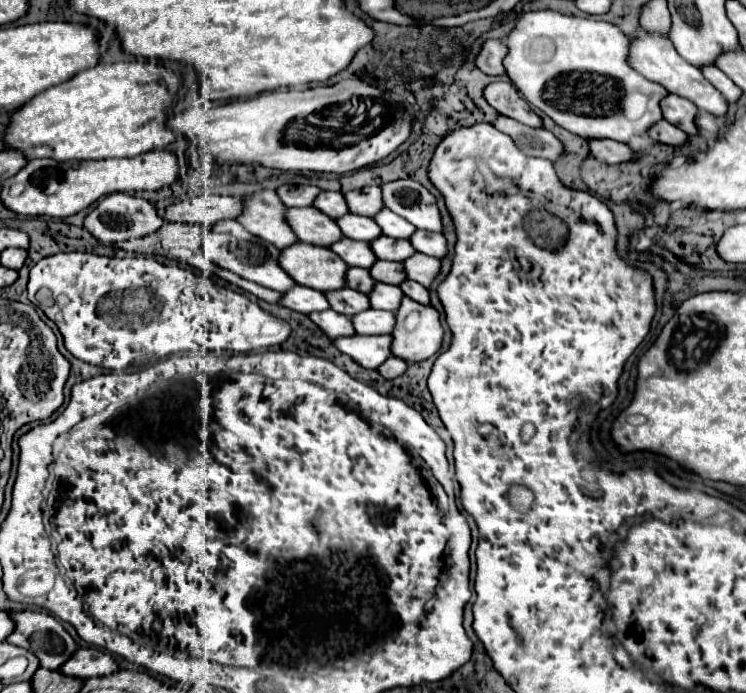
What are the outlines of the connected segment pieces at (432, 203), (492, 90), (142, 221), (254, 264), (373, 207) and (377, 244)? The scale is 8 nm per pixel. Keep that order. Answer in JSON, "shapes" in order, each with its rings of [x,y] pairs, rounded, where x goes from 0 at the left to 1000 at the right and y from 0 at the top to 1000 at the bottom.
{"shapes":[[[[528,260],[509,268],[515,297],[550,323],[574,335],[592,335],[584,286],[558,260]]],[[[660,118],[649,127],[649,144],[673,167],[689,170],[708,182],[727,185],[724,170],[710,159],[708,147],[702,147],[692,127],[684,118]]],[[[164,277],[139,283],[126,303],[118,306],[118,312],[113,315],[113,329],[134,349],[164,349],[164,346],[174,346],[174,343],[190,343],[204,338],[206,332],[212,332],[220,320],[214,320],[214,309],[206,300],[206,294],[190,289],[190,286],[180,286]]],[[[292,317],[287,323],[279,323],[273,329],[271,361],[273,361],[276,375],[287,378],[290,384],[300,390],[319,395],[327,404],[343,407],[354,416],[381,421],[397,413],[391,401],[386,401],[386,395],[381,395],[381,390],[375,390],[375,381],[370,378],[370,369],[375,361],[370,355],[359,355],[359,349],[349,349],[349,343],[338,343],[338,338],[330,338],[330,332],[316,317]]],[[[491,268],[485,274],[472,274],[472,277],[461,277],[464,294],[466,300],[491,300],[491,303],[480,303],[472,309],[483,309],[483,312],[499,312],[507,303],[512,303],[512,286],[509,286],[509,271],[507,268]]],[[[507,341],[496,349],[496,358],[507,375],[531,375],[539,378],[542,372],[552,369],[558,361],[547,355],[547,346],[528,346],[520,341]]]]}

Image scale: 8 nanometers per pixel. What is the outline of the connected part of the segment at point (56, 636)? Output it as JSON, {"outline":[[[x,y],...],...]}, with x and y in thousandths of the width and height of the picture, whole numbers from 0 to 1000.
{"outline":[[[48,880],[13,883],[13,889],[19,895],[19,912],[8,921],[8,926],[46,941],[51,947],[56,964],[78,967],[97,947],[97,941],[102,938],[102,926],[97,924],[97,918],[83,906],[83,900],[72,889],[67,889],[62,883],[48,883]]]}

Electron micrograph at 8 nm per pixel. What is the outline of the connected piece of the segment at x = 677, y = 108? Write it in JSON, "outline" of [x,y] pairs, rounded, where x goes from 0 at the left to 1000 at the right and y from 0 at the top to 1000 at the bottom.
{"outline":[[[895,136],[885,147],[885,156],[887,156],[887,170],[895,173],[901,182],[917,188],[920,193],[936,193],[930,182],[936,156],[925,144],[917,144],[914,139],[906,139],[906,136]]]}

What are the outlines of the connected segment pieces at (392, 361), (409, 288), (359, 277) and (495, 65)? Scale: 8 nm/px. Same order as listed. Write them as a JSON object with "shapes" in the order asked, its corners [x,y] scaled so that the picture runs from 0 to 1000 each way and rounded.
{"shapes":[[[[520,517],[520,522],[515,522],[509,531],[507,531],[507,537],[515,543],[515,545],[531,545],[531,543],[536,543],[536,540],[542,540],[544,537],[544,522],[542,519],[536,519],[536,517]]],[[[542,404],[536,410],[536,418],[542,421],[542,427],[563,436],[563,439],[576,439],[576,427],[574,427],[574,418],[568,413],[563,413],[560,407],[552,407],[552,404]]],[[[466,387],[464,413],[472,416],[472,418],[493,424],[493,418],[499,418],[499,413],[501,413],[501,404],[493,401],[493,390],[491,387]]],[[[651,58],[646,63],[646,72],[641,75],[635,92],[654,110],[676,110],[676,95],[673,95],[673,87],[676,87],[676,78],[678,78],[678,66],[673,58]]]]}

